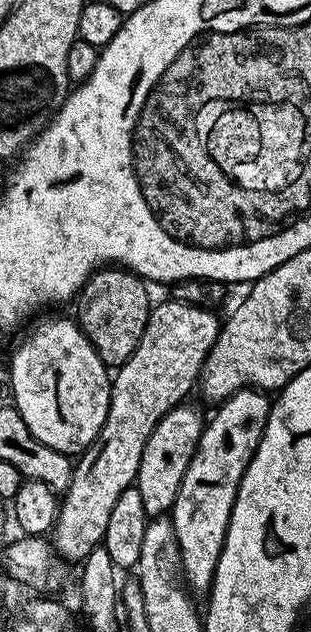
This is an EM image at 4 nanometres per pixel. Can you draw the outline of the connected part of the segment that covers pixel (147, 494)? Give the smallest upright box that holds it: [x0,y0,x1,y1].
[135,406,206,517]

